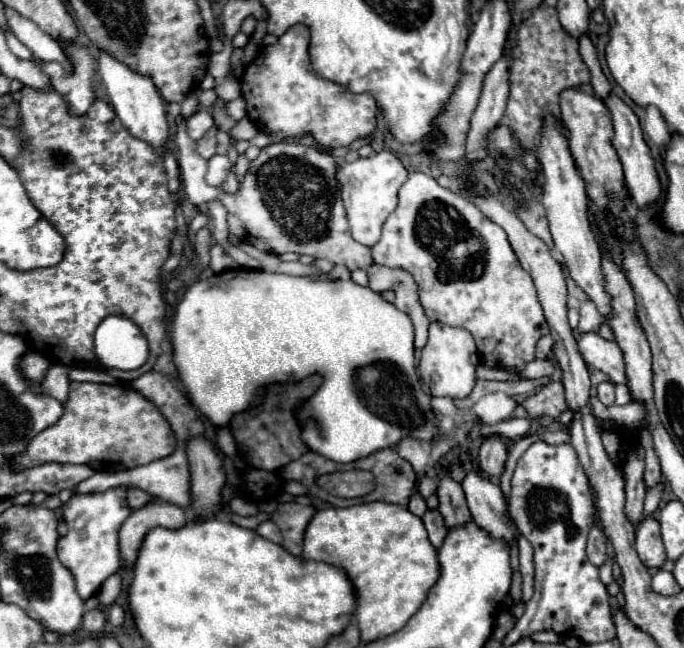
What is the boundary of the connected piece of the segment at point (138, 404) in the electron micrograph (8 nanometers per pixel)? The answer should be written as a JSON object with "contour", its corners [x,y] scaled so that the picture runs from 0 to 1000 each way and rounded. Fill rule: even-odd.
{"contour":[[[102,591],[94,640],[76,659],[58,665],[23,711],[18,724],[41,724],[64,715],[123,715],[137,727],[178,727],[213,718],[251,702],[257,671],[243,644],[211,610],[178,594]]]}

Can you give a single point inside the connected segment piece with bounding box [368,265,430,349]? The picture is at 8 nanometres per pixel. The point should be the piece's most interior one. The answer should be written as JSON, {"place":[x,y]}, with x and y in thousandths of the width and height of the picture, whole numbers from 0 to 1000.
{"place":[558,429]}

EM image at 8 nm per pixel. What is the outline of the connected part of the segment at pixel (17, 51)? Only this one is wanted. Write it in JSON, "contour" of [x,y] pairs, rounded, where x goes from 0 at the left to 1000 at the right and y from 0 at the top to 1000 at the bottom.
{"contour":[[[12,51],[12,73],[15,73],[15,79],[23,85],[23,88],[29,88],[29,91],[47,91],[47,82],[44,82],[44,76],[38,73],[38,69],[32,69],[20,54],[15,54]]]}

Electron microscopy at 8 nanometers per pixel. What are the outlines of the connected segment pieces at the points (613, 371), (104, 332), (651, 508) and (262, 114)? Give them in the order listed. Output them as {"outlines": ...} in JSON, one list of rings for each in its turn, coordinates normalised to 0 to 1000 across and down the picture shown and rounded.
{"outlines":[[[[851,514],[845,523],[845,539],[860,566],[877,569],[898,591],[915,591],[912,554],[906,535],[898,526],[886,526],[871,514]]],[[[170,486],[155,489],[143,502],[137,542],[152,566],[167,569],[202,569],[213,554],[211,517],[205,508],[190,492]]],[[[959,748],[956,755],[947,755],[944,773],[942,773],[942,798],[950,798],[962,785],[965,767],[968,767],[968,748]]],[[[430,39],[401,69],[380,76],[351,125],[363,181],[377,196],[395,199],[404,211],[439,211],[442,205],[456,205],[474,230],[509,227],[515,218],[544,208],[553,174],[550,156],[541,147],[512,144],[500,131],[453,113],[450,63],[450,42]]]]}

